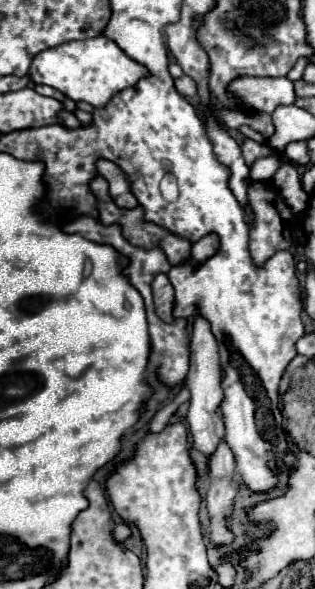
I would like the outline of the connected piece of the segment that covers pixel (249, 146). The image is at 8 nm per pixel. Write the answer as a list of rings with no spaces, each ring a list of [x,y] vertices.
[[[246,139],[244,145],[242,145],[242,153],[244,153],[246,163],[252,165],[256,159],[270,155],[270,147],[268,147],[268,145],[260,145],[260,143],[252,141],[252,139]]]

